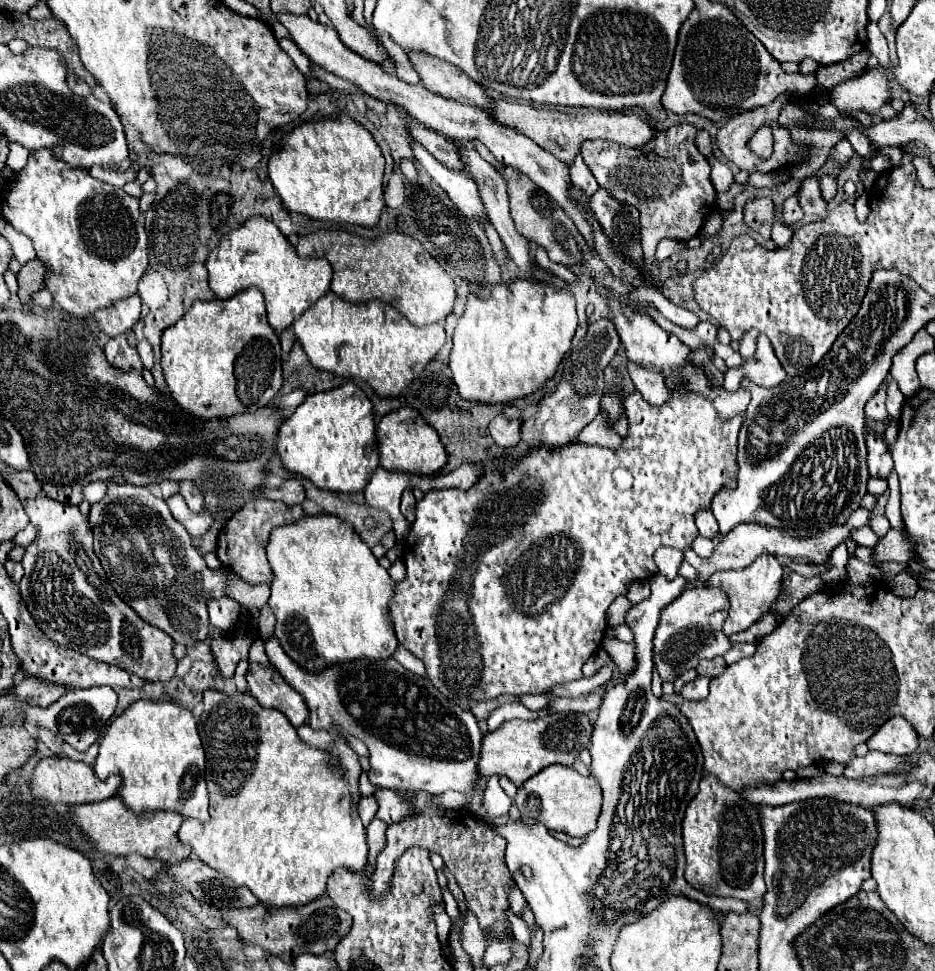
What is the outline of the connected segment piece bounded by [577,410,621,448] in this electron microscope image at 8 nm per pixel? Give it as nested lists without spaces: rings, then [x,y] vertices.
[[[601,410],[599,416],[587,424],[581,430],[581,436],[577,436],[577,442],[587,442],[587,444],[601,444],[601,446],[609,446],[609,448],[619,448],[621,444],[621,436],[615,434],[615,430],[611,430],[607,426],[607,414]]]

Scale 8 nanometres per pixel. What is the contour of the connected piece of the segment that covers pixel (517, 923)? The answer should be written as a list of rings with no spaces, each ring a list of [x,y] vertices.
[[[510,908],[506,911],[505,915],[511,923],[511,932],[519,938],[521,944],[529,946],[529,944],[531,944],[531,942],[529,942],[531,936],[529,936],[529,928],[525,926],[525,922],[523,922],[519,916],[516,916]]]

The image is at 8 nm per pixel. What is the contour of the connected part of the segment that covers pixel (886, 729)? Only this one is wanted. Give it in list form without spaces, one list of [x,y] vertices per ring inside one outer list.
[[[895,716],[887,720],[871,738],[869,738],[869,750],[907,756],[917,750],[917,732],[915,728],[901,716]]]

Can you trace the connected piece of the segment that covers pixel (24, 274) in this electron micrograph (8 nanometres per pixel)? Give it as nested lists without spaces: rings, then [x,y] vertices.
[[[31,260],[27,264],[21,266],[19,274],[17,274],[17,282],[19,282],[19,298],[23,302],[23,306],[31,306],[31,294],[35,290],[41,290],[45,286],[45,268],[43,264],[39,264],[39,260]]]

